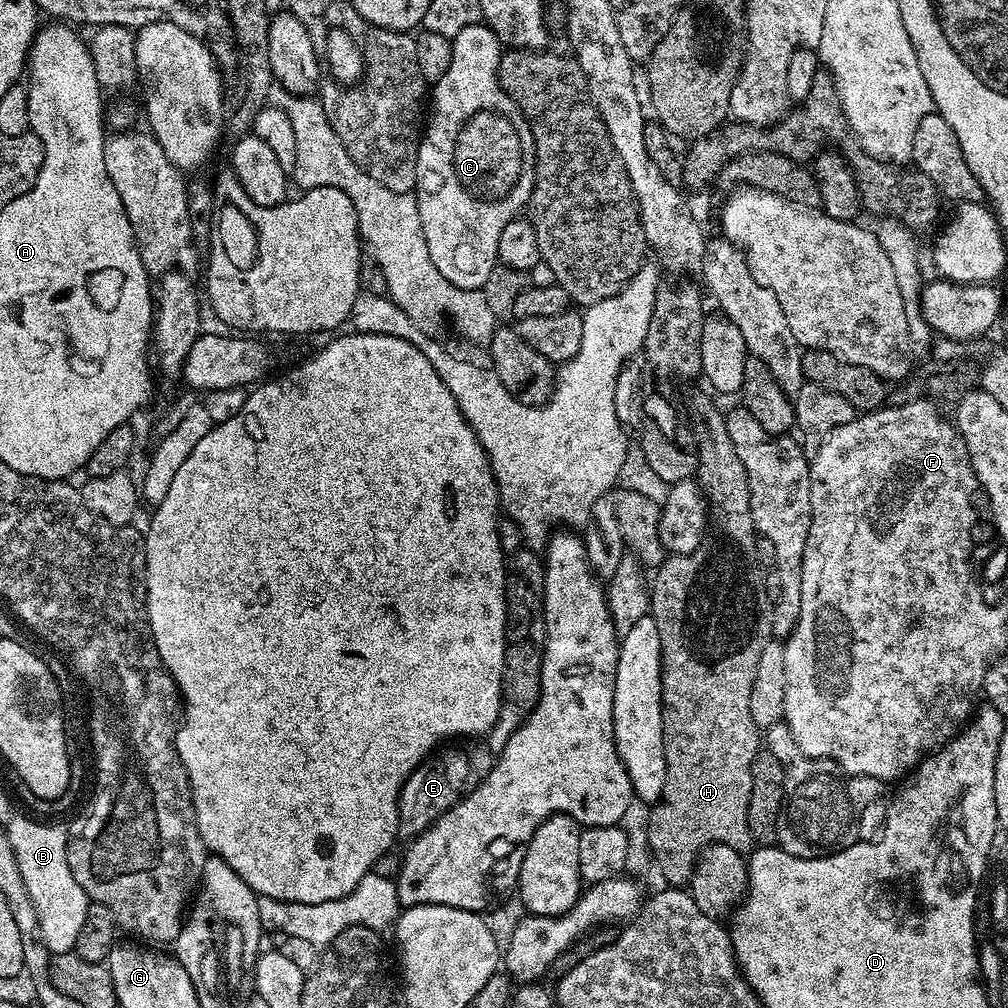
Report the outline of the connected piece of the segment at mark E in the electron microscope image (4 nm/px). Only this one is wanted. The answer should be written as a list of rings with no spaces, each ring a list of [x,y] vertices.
[[[484,742],[465,744],[468,744],[465,748],[445,747],[440,750],[445,752],[437,751],[418,765],[410,778],[406,778],[398,802],[398,836],[401,841],[411,842],[422,835],[435,820],[446,814],[446,810],[453,808],[463,796],[470,795],[484,781],[486,774],[490,774],[494,763],[493,749]]]

